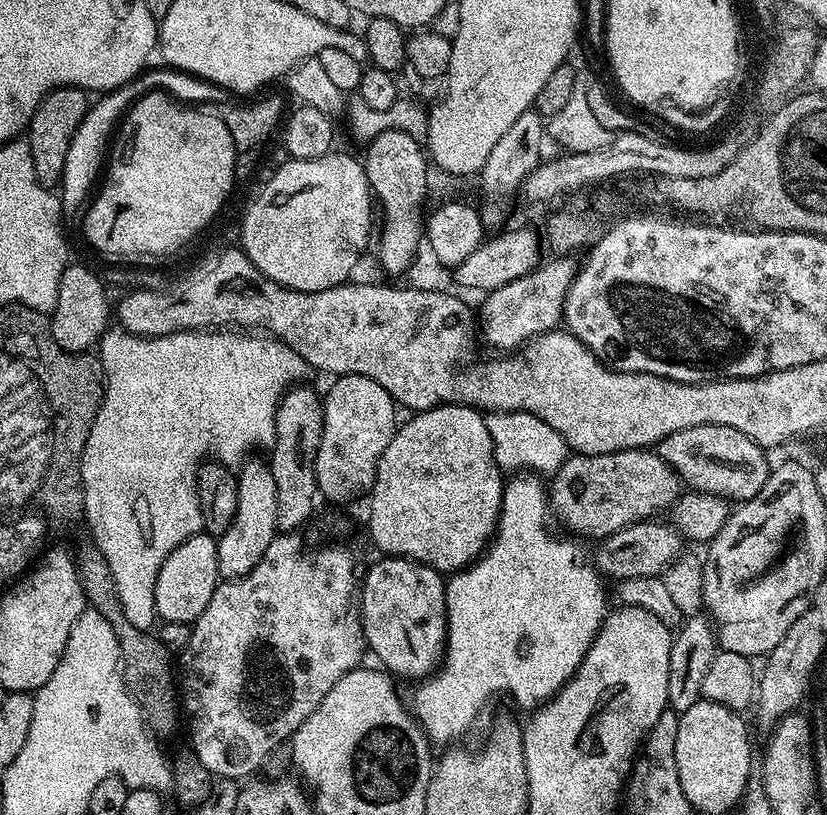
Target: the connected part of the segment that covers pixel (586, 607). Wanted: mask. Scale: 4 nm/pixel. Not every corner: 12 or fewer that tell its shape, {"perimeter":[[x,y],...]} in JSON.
{"perimeter":[[504,485],[446,580],[444,659],[410,711],[433,745],[495,696],[535,710],[586,658],[605,581],[550,492]]}

